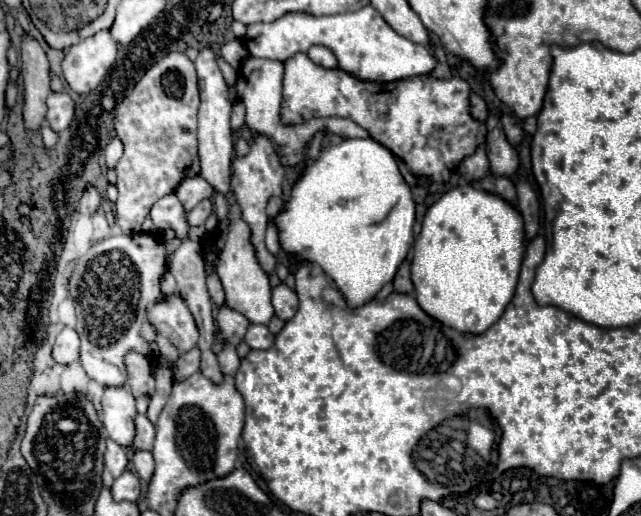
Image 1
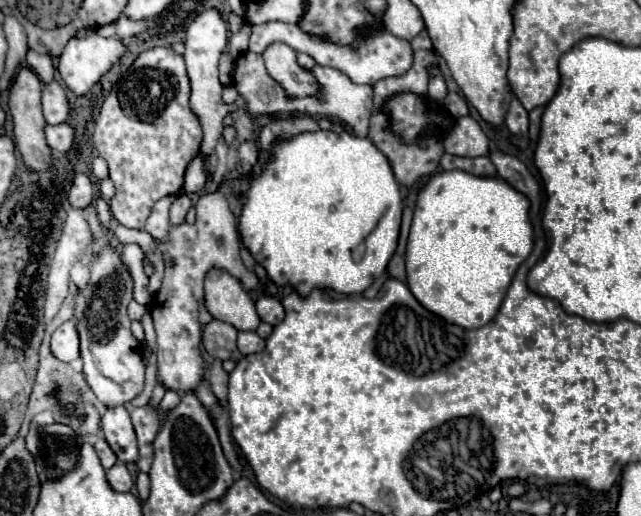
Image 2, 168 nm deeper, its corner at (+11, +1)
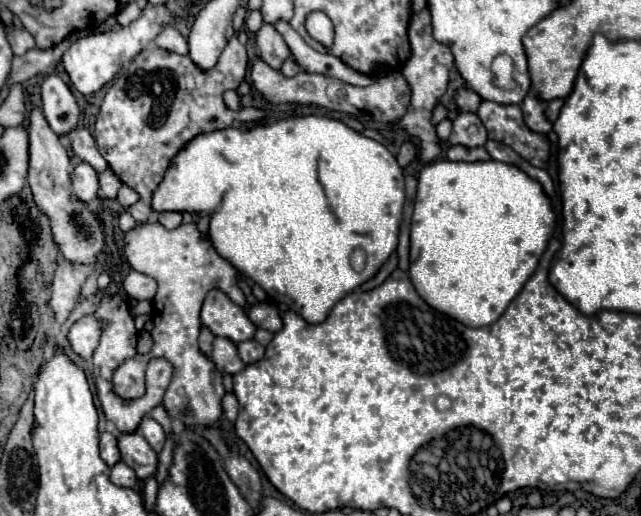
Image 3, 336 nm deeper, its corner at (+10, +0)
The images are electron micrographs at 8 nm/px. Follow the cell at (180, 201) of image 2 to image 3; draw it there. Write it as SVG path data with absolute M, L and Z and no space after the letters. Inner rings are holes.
M162 212L162 214L158 214L158 222L164 226L164 228L176 228L176 226L180 226L180 222L182 222L182 214L180 212Z

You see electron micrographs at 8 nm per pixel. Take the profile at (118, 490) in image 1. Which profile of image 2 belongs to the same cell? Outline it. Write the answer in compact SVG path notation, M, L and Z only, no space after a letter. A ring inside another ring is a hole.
M115 463L109 471L107 471L107 481L113 487L113 491L117 493L125 493L133 487L133 477L127 471L127 467L123 463Z

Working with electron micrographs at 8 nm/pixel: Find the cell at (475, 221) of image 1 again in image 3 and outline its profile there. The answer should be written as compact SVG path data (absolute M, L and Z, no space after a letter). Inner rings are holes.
M434 160L420 172L420 192L410 224L410 280L416 292L438 312L480 328L494 324L534 274L554 232L556 214L542 184L522 168L498 160L450 162Z

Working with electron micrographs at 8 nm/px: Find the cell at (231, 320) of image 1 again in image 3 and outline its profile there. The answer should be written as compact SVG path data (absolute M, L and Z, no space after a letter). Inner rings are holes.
M216 338L214 340L214 350L212 350L210 358L222 374L234 376L234 374L242 372L242 368L244 368L244 362L240 360L238 350L236 350L236 344L226 340L226 338Z

